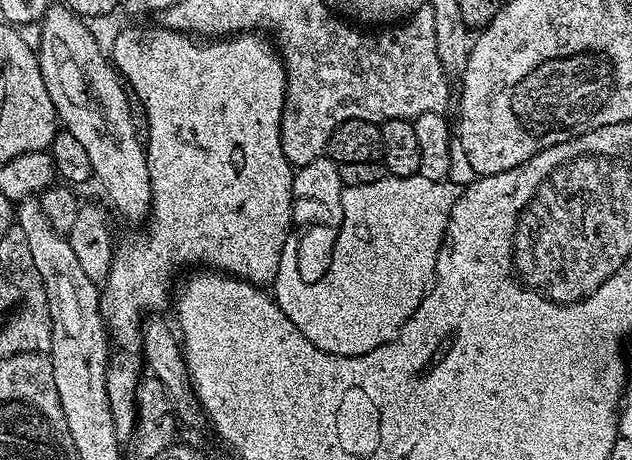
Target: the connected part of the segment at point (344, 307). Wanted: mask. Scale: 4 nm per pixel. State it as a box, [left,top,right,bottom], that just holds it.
[274,174,462,355]

